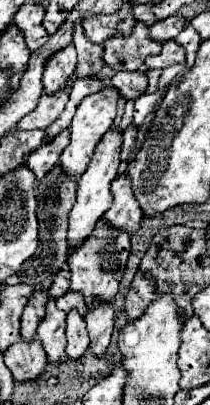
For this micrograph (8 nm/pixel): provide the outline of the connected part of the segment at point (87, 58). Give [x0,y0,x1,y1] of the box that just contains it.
[73,21,105,77]

